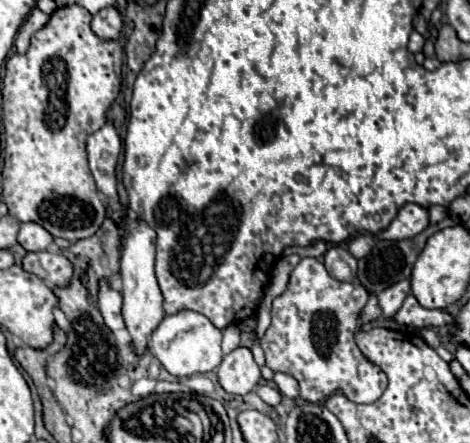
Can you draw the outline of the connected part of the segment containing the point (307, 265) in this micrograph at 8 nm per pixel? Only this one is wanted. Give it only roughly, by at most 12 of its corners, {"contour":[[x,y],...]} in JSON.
{"contour":[[304,257],[272,301],[266,365],[322,403],[388,381],[354,343],[368,291]]}

